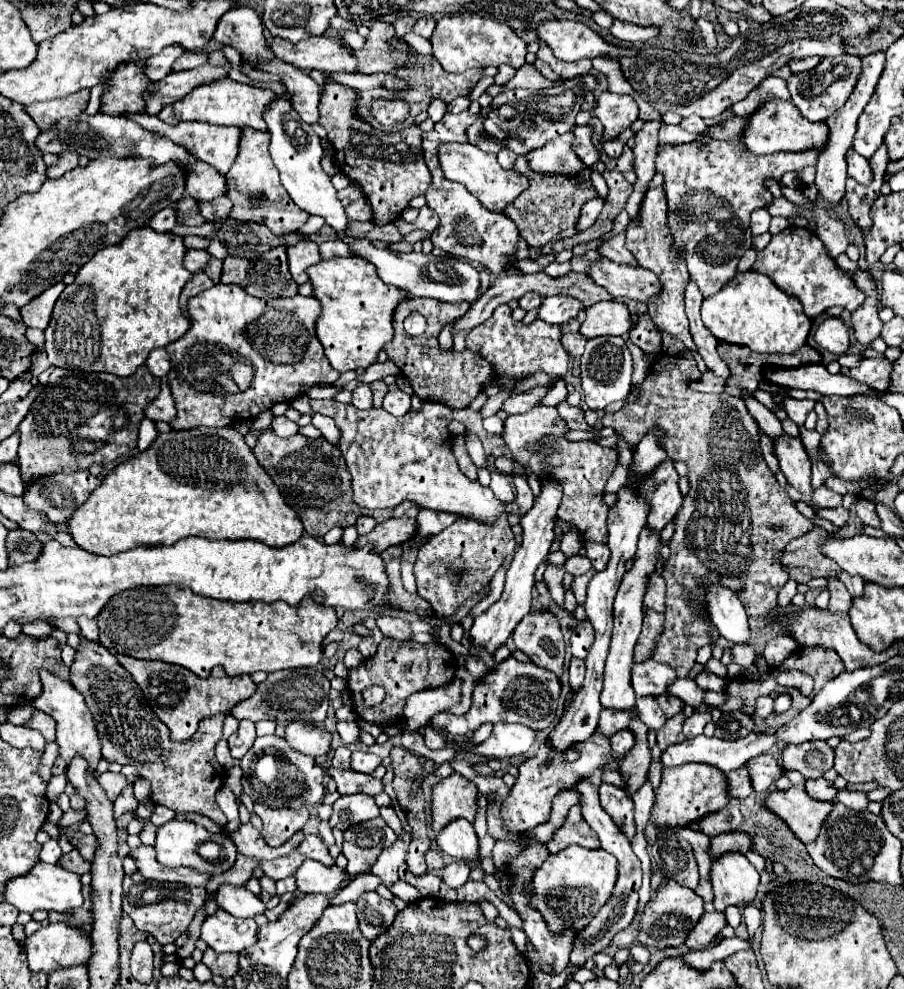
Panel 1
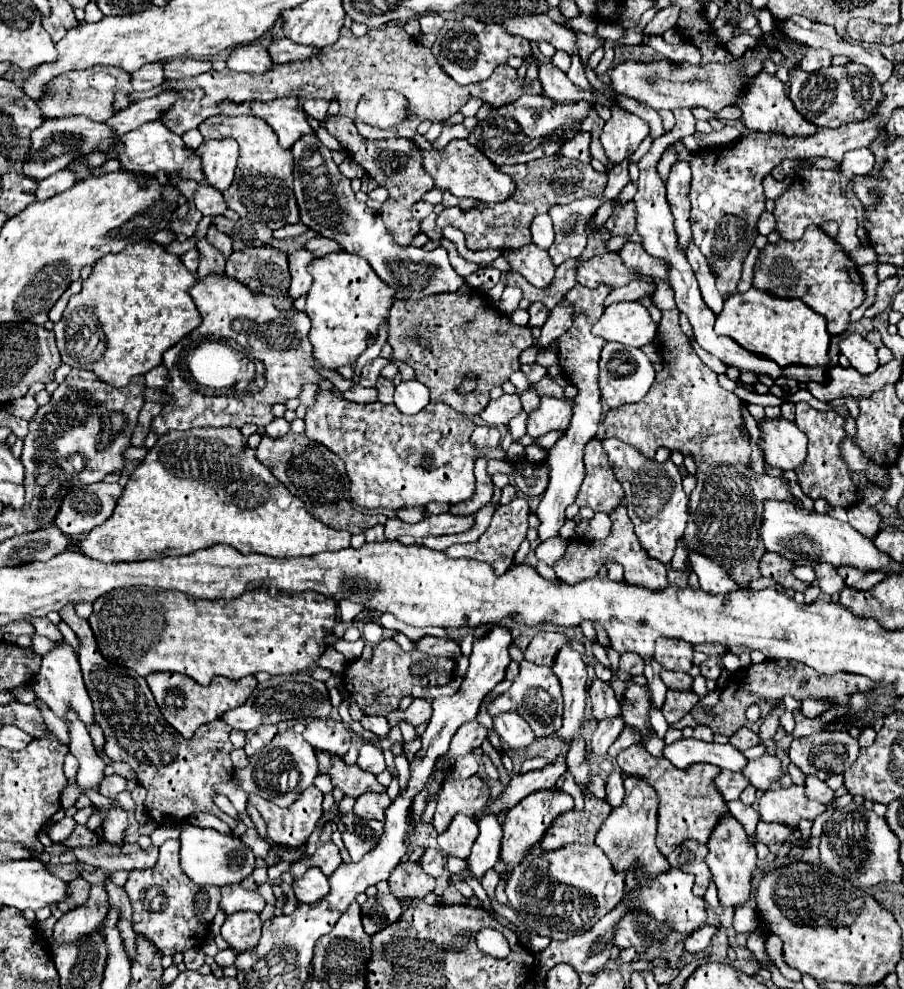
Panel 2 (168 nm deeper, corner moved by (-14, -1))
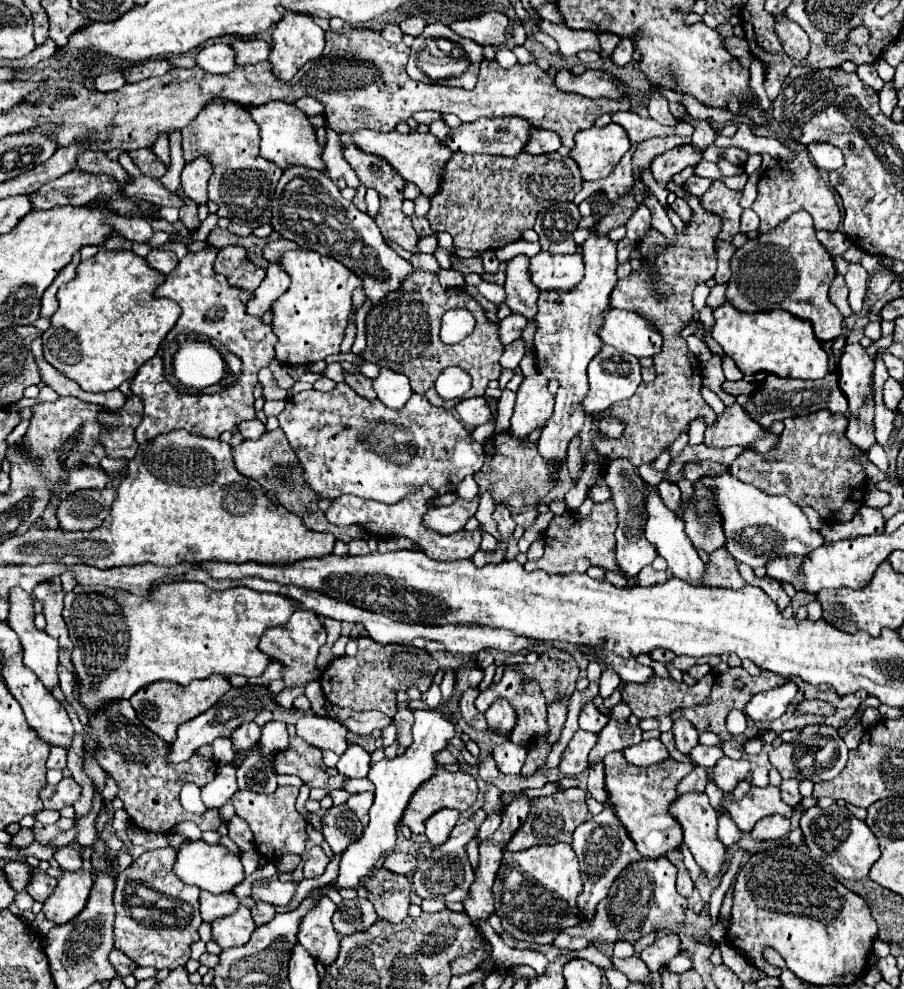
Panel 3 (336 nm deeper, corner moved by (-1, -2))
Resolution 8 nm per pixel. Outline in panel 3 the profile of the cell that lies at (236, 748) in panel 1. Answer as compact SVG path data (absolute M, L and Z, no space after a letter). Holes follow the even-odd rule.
M243 723L231 733L231 741L235 749L251 749L259 741L259 737L261 737L261 729L257 727L257 723Z

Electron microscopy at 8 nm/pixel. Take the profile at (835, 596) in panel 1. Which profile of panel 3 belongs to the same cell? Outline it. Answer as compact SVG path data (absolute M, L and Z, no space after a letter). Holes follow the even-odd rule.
M797 555L771 559L767 563L767 575L777 581L787 581L787 583L793 583L795 587L801 587L801 577L799 577L801 563L803 563L803 559Z

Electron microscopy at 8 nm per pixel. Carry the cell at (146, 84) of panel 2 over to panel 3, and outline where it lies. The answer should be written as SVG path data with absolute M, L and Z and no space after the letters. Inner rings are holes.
M107 71L107 73L99 73L99 75L95 75L95 77L93 77L93 83L95 83L95 91L101 91L101 93L115 91L115 89L119 89L119 87L123 87L123 85L125 85L121 71Z

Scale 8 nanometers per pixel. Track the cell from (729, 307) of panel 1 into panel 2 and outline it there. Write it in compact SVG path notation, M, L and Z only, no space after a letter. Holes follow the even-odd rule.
M750 288L748 292L736 292L716 316L716 334L728 336L752 354L774 360L778 366L818 366L828 364L830 334L826 330L826 318L810 310L798 298L778 298L766 290Z

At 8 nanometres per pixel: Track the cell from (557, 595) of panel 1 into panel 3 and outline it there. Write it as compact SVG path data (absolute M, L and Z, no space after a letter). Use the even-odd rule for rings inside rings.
M613 501L595 503L591 513L587 517L581 517L579 513L565 511L563 515L555 515L549 527L543 533L545 541L545 553L539 561L527 561L525 569L543 569L547 573L585 573L591 566L603 567L607 571L617 571L615 561L615 529L617 529L617 511Z

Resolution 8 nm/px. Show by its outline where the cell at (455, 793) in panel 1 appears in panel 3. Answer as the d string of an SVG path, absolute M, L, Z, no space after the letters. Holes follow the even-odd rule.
M441 767L441 771L437 771L437 775L433 775L433 779L427 779L425 783L421 783L421 787L413 793L413 799L409 801L409 807L405 809L405 817L401 819L401 825L407 825L411 829L411 833L423 833L425 831L425 819L429 815L433 815L439 809L451 807L457 811L467 811L477 799L477 783L475 779L465 773L465 771L457 771L451 773L445 767Z

